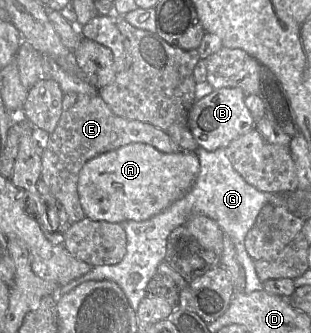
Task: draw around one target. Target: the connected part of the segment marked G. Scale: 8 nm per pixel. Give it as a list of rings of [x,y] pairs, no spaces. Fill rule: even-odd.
[[[198,147],[196,154],[200,162],[199,173],[193,187],[185,196],[150,219],[144,221],[127,220],[120,223],[127,236],[127,252],[122,261],[115,265],[92,267],[83,276],[60,286],[56,298],[65,295],[87,281],[111,280],[122,288],[131,307],[137,311],[140,301],[146,296],[146,287],[149,281],[158,272],[159,264],[165,260],[167,239],[170,233],[175,228],[185,225],[194,214],[202,214],[214,220],[232,240],[236,249],[237,260],[245,273],[244,293],[250,294],[264,290],[264,284],[259,280],[256,273],[255,261],[247,253],[245,239],[265,205],[286,205],[286,197],[290,195],[261,192],[248,184],[233,168],[226,155],[225,148],[209,152]],[[133,274],[140,275],[136,284],[130,283],[130,277]]]

